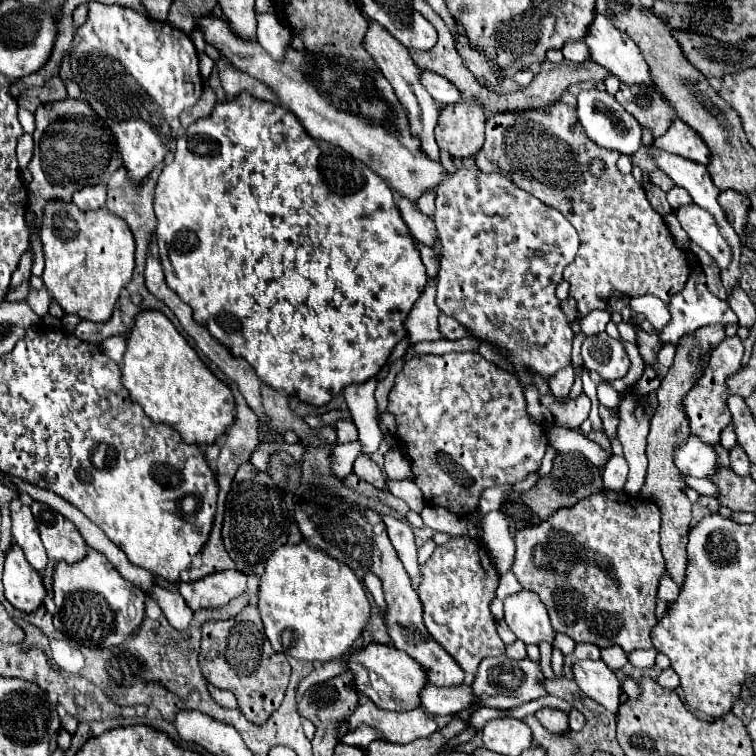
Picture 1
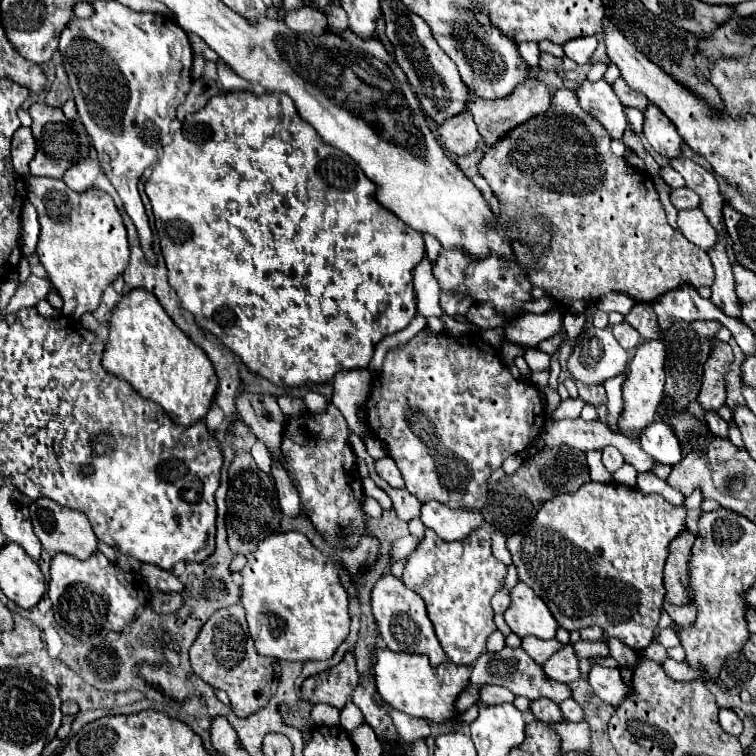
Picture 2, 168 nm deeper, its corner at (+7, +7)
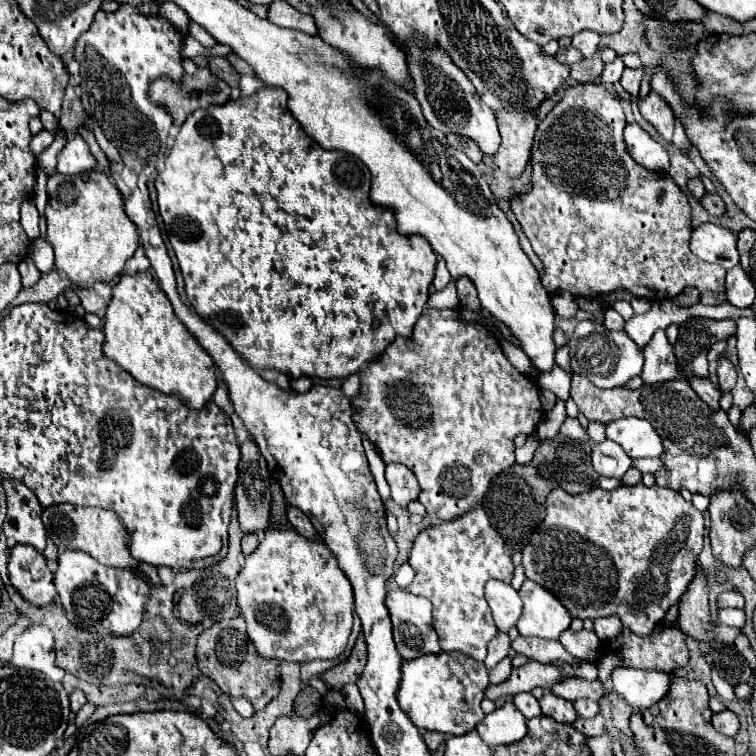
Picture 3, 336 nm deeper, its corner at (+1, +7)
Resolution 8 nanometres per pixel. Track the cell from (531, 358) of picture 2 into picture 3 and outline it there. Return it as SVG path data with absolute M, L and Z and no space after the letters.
M556 364L550 372L540 374L538 386L544 388L544 390L554 392L562 400L568 400L568 396L570 396L570 374Z

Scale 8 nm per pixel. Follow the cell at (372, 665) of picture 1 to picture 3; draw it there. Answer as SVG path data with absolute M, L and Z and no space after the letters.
M440 652L402 662L402 680L396 692L400 708L414 726L436 730L442 734L466 734L484 718L480 702L488 686L488 670L484 664L460 652Z

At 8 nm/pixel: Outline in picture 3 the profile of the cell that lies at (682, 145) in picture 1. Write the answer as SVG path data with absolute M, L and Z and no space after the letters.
M650 92L648 98L642 100L638 106L640 106L640 114L658 130L658 134L666 142L672 142L674 114L670 112L670 106L656 92Z

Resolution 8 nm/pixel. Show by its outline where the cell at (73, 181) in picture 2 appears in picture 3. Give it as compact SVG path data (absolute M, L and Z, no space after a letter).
M80 136L68 140L58 156L58 172L68 176L82 176L92 172L94 168L96 168L96 158L88 150L88 144Z

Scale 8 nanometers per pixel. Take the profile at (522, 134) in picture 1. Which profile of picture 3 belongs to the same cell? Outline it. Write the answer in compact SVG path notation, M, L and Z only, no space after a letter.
M588 82L570 86L564 98L540 122L530 154L532 190L514 194L510 208L536 256L542 260L542 286L548 294L566 290L580 298L598 298L614 290L628 290L636 298L672 300L688 286L700 292L722 292L726 270L698 260L688 248L692 226L686 196L668 174L646 170L630 158L622 140L624 124L622 104L614 94L602 84Z

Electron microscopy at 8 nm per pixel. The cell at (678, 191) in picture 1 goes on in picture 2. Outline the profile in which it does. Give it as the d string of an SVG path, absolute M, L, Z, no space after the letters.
M678 188L678 190L672 190L672 196L670 196L672 204L678 208L678 210L688 210L688 208L698 208L700 204L700 196L696 192L692 192L690 188Z

